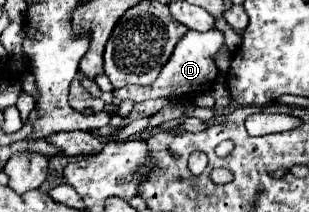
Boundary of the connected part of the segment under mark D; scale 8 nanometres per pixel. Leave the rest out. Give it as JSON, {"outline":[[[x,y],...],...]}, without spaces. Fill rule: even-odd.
{"outline":[[[212,28],[208,32],[196,32],[196,30],[188,30],[180,42],[176,44],[172,58],[168,60],[168,64],[164,66],[164,70],[160,72],[160,76],[156,78],[154,84],[150,86],[124,86],[120,90],[114,90],[114,96],[120,100],[132,100],[132,102],[142,102],[148,98],[192,98],[194,94],[206,92],[214,86],[218,68],[214,64],[214,54],[220,50],[220,46],[224,44],[224,32]]]}

